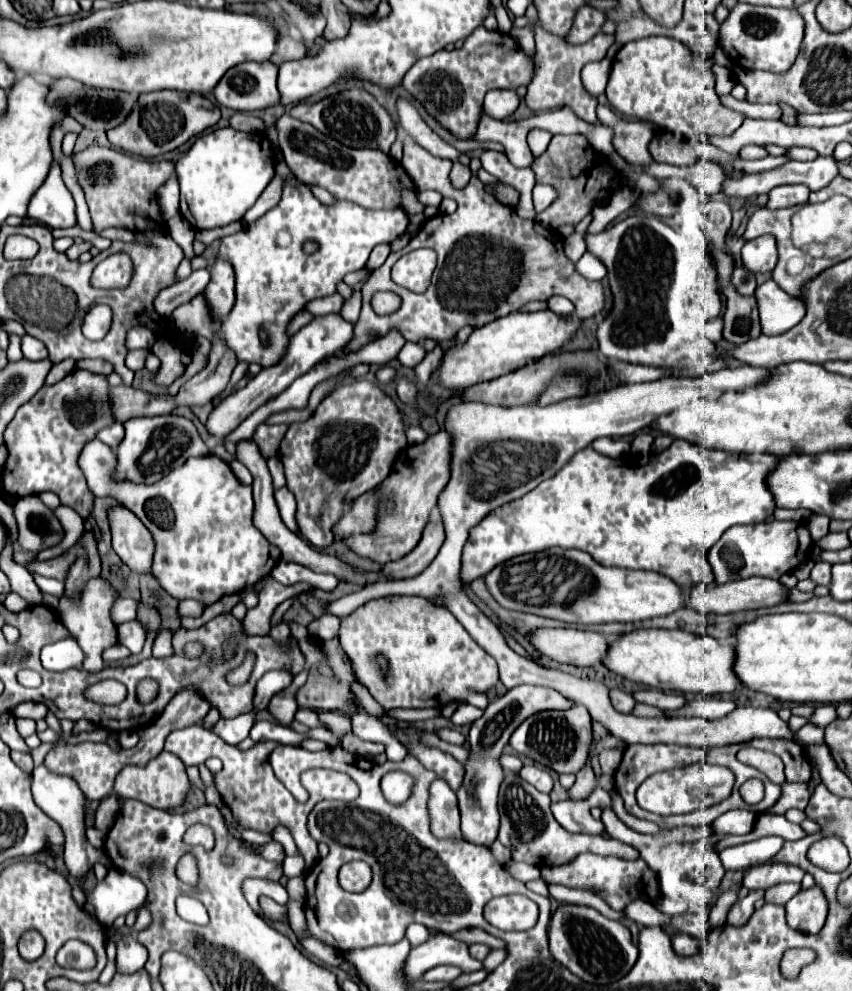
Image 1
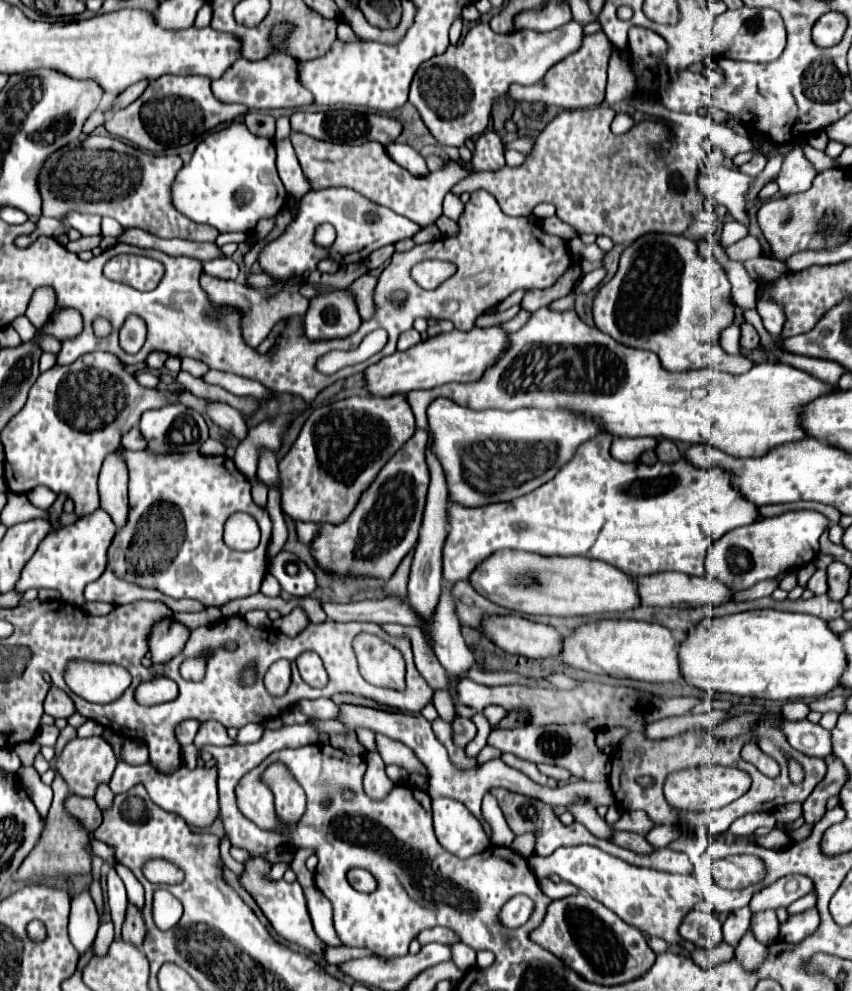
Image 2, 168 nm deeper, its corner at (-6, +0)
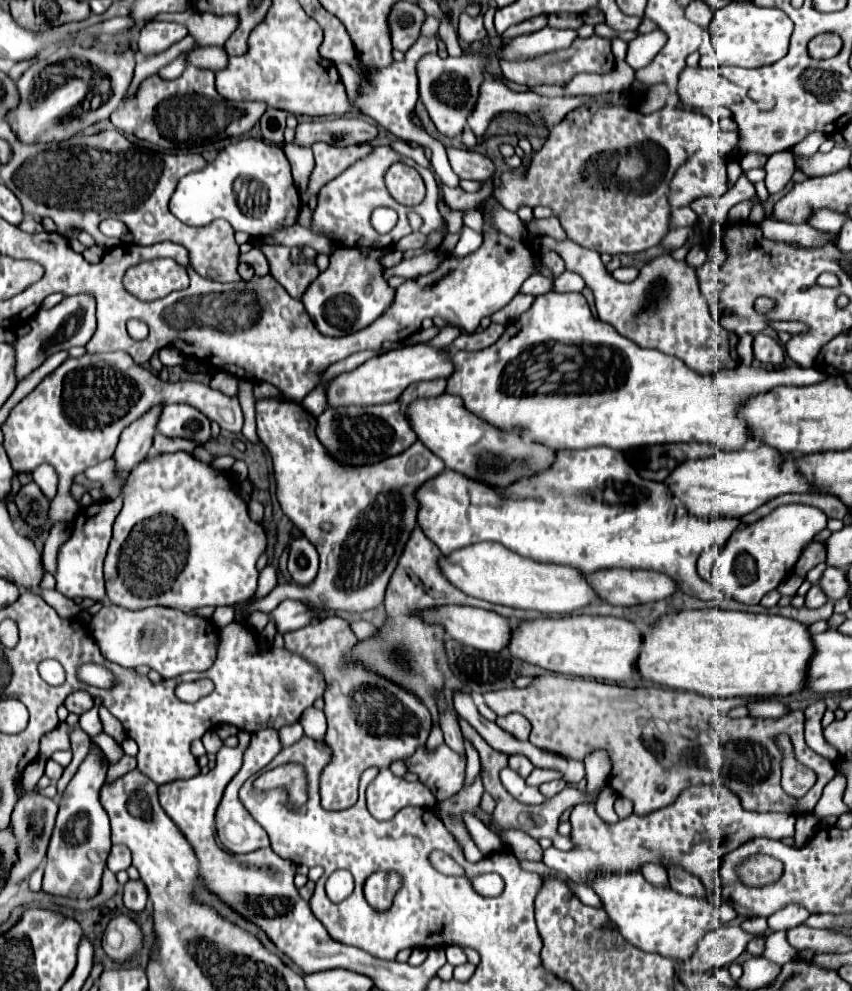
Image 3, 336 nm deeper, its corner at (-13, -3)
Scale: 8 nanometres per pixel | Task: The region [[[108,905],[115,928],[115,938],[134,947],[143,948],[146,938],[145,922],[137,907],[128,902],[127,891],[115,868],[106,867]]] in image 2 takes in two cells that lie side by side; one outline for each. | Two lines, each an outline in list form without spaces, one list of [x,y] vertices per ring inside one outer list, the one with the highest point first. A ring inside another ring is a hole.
[[[106,867],[106,885],[108,889],[108,905],[115,928],[115,938],[121,940],[122,925],[126,920],[127,906],[129,905],[127,891],[122,879],[116,874],[115,868]]]
[[[129,904],[126,911],[126,920],[122,925],[121,940],[142,949],[144,938],[146,938],[146,929],[142,913],[137,907]]]

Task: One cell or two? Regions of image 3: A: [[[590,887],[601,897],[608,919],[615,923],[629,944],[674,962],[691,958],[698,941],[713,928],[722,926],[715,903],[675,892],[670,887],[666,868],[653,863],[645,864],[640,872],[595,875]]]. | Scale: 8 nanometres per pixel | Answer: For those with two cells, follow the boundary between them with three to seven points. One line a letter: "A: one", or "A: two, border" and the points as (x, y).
A: two, border (640, 872), (651, 884), (657, 887), (669, 887)

